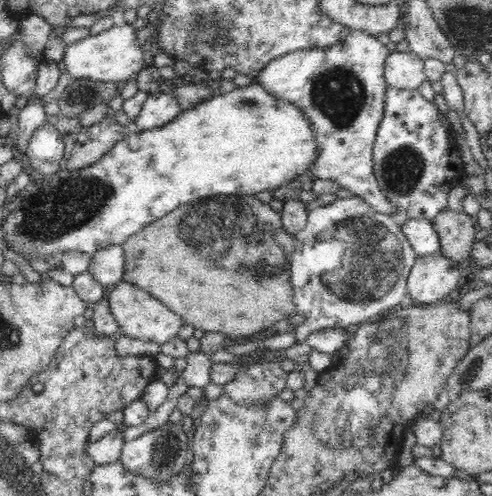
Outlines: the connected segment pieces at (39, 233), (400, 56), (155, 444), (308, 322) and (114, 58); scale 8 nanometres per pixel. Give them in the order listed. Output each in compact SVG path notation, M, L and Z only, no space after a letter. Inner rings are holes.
M253 77L250 86L235 88L233 92L222 94L222 96L217 94L191 111L181 112L175 120L168 122L163 128L144 133L132 129L132 134L128 136L128 139L116 144L116 147L112 148L110 154L107 154L103 160L100 160L94 166L90 166L90 168L84 168L84 170L78 172L70 172L64 164L58 173L46 175L43 180L38 182L32 181L22 192L12 196L12 198L8 198L6 204L1 209L3 213L6 212L6 216L2 216L1 229L4 231L4 234L2 234L1 238L8 241L12 249L24 254L24 256L33 255L45 259L47 256L61 256L67 250L80 250L94 254L96 251L110 245L121 245L125 240L128 240L129 236L140 232L140 229L148 226L151 222L162 218L168 212L172 212L184 204L188 204L188 202L192 202L192 200L204 199L214 195L251 196L264 191L273 192L275 189L280 188L282 184L292 182L292 180L304 176L310 168L316 165L319 158L320 143L317 141L317 133L313 128L312 122L307 117L307 113L291 101L280 100L278 97L274 97L271 93L268 93L268 90L256 77Z
M393 52L386 60L384 77L388 88L416 91L427 80L424 60L414 52Z
M165 423L143 433L139 437L126 441L121 450L120 461L129 469L156 480L164 480L179 473L186 463L190 463L190 435L182 429L182 424Z
M358 196L330 198L309 211L306 226L295 235L298 244L292 258L291 281L295 288L296 312L304 316L304 321L296 327L298 345L306 343L308 336L320 329L344 328L352 331L361 323L381 319L399 308L407 293L408 275L418 256L394 217L375 213Z
M127 22L123 26L113 26L96 36L90 34L84 40L66 45L64 60L66 71L73 78L90 78L106 84L128 81L145 68L146 54L142 42L138 40L136 28Z

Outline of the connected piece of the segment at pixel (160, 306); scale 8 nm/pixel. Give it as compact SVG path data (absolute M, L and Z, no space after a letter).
M122 281L112 286L107 291L107 295L110 309L118 319L119 328L124 331L126 337L164 345L170 339L178 337L180 328L185 324L184 319L161 300L128 281Z

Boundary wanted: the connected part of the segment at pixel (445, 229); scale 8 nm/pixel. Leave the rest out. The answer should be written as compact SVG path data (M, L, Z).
M444 209L432 223L439 236L440 252L446 258L458 264L472 254L476 227L471 215L464 211Z

